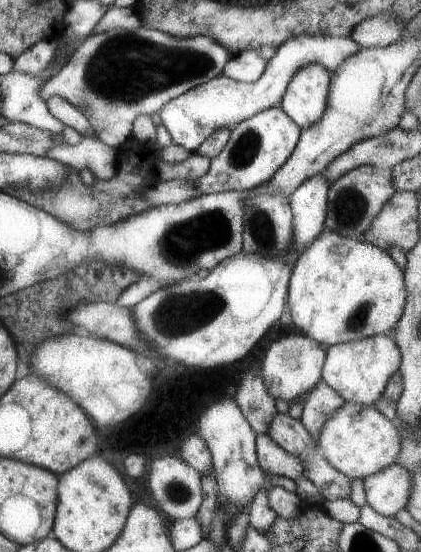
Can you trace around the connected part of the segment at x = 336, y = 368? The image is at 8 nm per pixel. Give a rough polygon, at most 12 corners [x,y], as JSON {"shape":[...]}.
{"shape":[[393,335],[326,347],[322,383],[373,405],[400,369]]}

